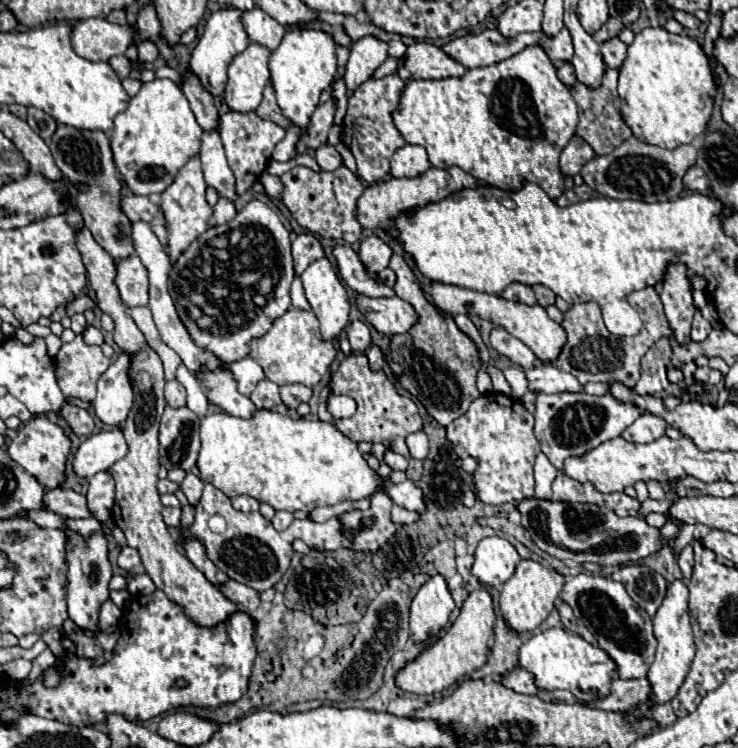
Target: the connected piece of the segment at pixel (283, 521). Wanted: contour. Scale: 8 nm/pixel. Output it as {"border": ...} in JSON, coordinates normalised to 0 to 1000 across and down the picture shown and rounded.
{"border":[[[374,683],[367,699],[373,709],[383,710],[397,698],[397,689],[392,683]]]}

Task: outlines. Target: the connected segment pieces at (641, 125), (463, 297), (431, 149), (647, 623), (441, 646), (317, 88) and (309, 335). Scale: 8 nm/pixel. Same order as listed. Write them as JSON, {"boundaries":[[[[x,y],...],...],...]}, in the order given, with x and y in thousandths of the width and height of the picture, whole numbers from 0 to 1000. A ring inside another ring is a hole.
{"boundaries":[[[[898,36],[866,41],[839,90],[841,154],[871,191],[915,199],[953,180],[969,124],[963,82],[950,60],[931,47],[912,47]]],[[[576,378],[570,384],[576,392],[584,394],[587,405],[598,416],[611,418],[611,421],[619,421],[619,418],[641,421],[644,418],[646,424],[660,426],[668,434],[687,440],[695,451],[701,451],[711,461],[717,461],[720,469],[736,483],[752,480],[757,475],[760,464],[766,461],[766,443],[760,440],[757,432],[744,426],[744,421],[738,418],[738,413],[733,408],[711,408],[711,405],[701,405],[701,402],[687,402],[679,394],[663,394],[663,392],[652,392],[652,389],[641,389],[641,386],[630,386],[630,384],[619,384],[619,381],[606,381],[606,378]]],[[[717,60],[709,68],[698,71],[695,76],[682,79],[682,82],[676,82],[671,87],[663,87],[663,90],[633,92],[633,98],[627,103],[608,103],[608,106],[595,106],[595,108],[551,108],[551,116],[549,116],[549,122],[543,127],[543,138],[541,138],[538,148],[533,151],[533,162],[535,162],[538,172],[543,175],[543,180],[549,183],[551,191],[570,194],[570,197],[579,199],[581,215],[584,215],[587,223],[595,223],[595,226],[625,223],[630,231],[641,234],[646,242],[652,242],[657,247],[684,253],[684,255],[701,255],[701,253],[706,253],[709,242],[720,242],[720,245],[728,245],[747,266],[755,266],[766,253],[763,231],[757,226],[757,207],[760,207],[763,197],[771,191],[771,186],[779,180],[779,172],[782,172],[782,140],[779,140],[779,132],[774,130],[771,119],[757,108],[755,92],[752,92],[752,87],[747,84],[747,79],[741,76],[741,71],[736,68],[733,60]]],[[[782,769],[771,774],[763,785],[760,801],[776,814],[776,822],[806,849],[814,868],[825,873],[825,878],[836,886],[836,900],[841,908],[866,908],[879,897],[879,886],[885,884],[890,854],[885,849],[882,825],[852,801],[847,785],[814,769]]],[[[657,787],[636,793],[611,841],[598,854],[592,854],[592,860],[579,865],[562,884],[551,886],[551,892],[538,900],[538,916],[565,929],[587,929],[614,918],[625,905],[636,902],[641,894],[652,892],[660,884],[660,857],[668,849],[668,836],[671,817],[665,795]]],[[[400,36],[386,44],[381,60],[367,71],[364,95],[367,95],[367,111],[375,124],[375,138],[383,154],[392,156],[392,162],[405,167],[408,172],[419,167],[419,159],[432,138],[435,122],[446,119],[457,98],[454,63],[457,57],[451,55],[446,44],[430,41],[430,39]]],[[[411,413],[386,416],[386,421],[381,421],[381,426],[375,426],[375,432],[370,432],[359,448],[354,448],[354,453],[343,453],[343,459],[337,459],[337,467],[337,477],[343,477],[356,491],[359,504],[375,515],[411,512],[424,517],[454,480],[451,459],[438,456],[432,448],[430,424]]]]}

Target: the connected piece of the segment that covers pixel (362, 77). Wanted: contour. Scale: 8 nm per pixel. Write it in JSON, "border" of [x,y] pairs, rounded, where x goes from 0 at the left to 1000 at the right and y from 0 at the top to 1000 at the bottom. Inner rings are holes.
{"border":[[[489,49],[476,60],[476,76],[467,90],[470,124],[476,127],[489,111],[495,111],[505,95],[524,79],[524,57],[511,49]]]}

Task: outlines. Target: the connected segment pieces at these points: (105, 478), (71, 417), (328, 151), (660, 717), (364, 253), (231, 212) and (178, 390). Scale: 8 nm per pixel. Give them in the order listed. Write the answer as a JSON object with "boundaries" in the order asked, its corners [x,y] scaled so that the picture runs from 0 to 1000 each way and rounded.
{"boundaries":[[[[137,630],[121,640],[121,654],[118,654],[118,678],[123,689],[142,699],[150,689],[153,678],[153,664],[156,664],[156,646],[153,638],[145,630]]],[[[88,536],[79,551],[93,566],[93,571],[102,582],[123,582],[126,579],[129,566],[118,548]]],[[[438,194],[438,197],[432,197],[424,210],[427,210],[430,221],[432,221],[438,229],[454,229],[459,221],[465,221],[462,207],[454,202],[451,194]]],[[[890,940],[890,945],[879,945],[879,953],[896,972],[904,972],[917,964],[917,959],[909,948],[909,940]]],[[[508,314],[492,320],[486,330],[486,346],[495,354],[495,360],[503,365],[514,365],[516,360],[522,360],[527,354],[530,338],[533,338],[530,330]]],[[[297,266],[289,277],[289,290],[294,295],[294,301],[299,298],[310,298],[310,293],[316,293],[321,287],[318,282],[318,274],[310,269],[310,266]]],[[[229,509],[224,515],[224,536],[229,544],[248,544],[251,541],[251,520],[243,509]]]]}

